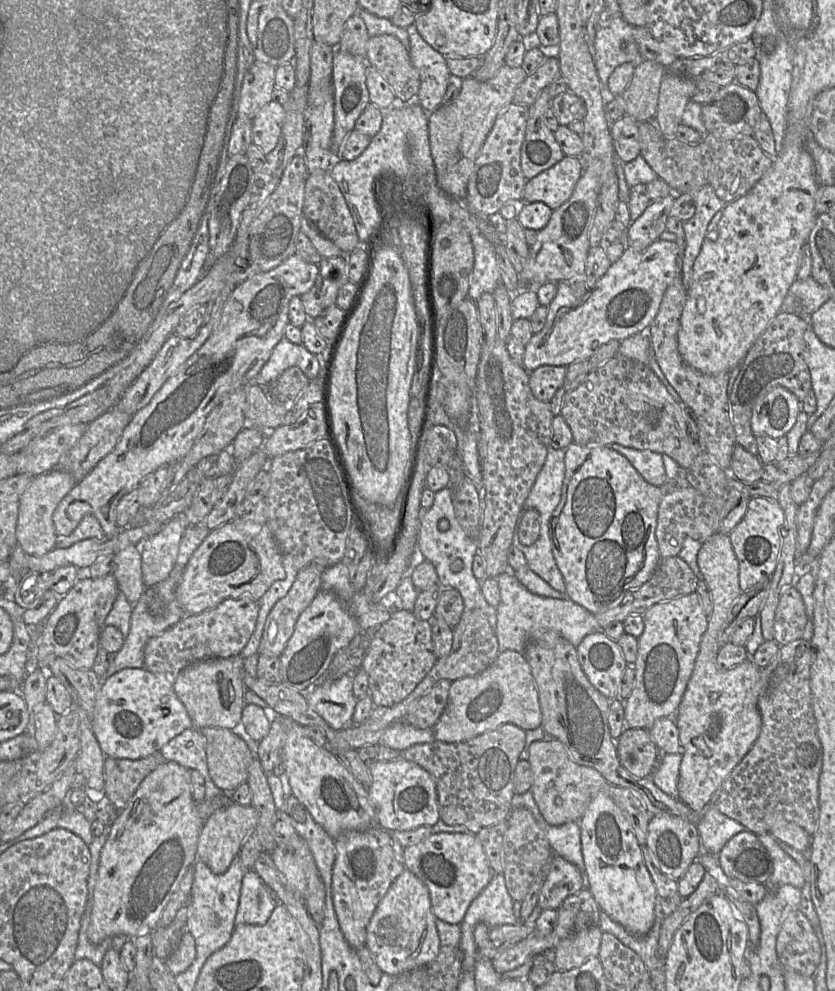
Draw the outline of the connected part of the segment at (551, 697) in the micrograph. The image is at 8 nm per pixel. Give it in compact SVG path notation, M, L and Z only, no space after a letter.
M560 640L554 647L529 642L523 654L529 663L538 692L541 726L547 735L563 744L574 762L595 769L614 786L630 789L650 815L673 815L698 823L702 812L695 812L679 799L670 797L654 784L651 777L635 777L621 766L609 729L611 700L589 682L579 664L576 649L569 641Z

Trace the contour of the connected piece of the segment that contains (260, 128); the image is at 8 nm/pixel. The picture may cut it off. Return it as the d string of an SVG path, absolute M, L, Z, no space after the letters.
M271 101L253 119L252 143L267 155L277 145L286 118L285 108Z

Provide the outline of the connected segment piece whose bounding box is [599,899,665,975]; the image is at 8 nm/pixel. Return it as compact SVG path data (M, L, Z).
M658 899L655 909L655 922L646 935L639 936L631 933L619 923L613 921L601 909L599 926L603 932L613 934L625 946L635 951L644 962L650 975L657 967L657 947L664 917L660 909L660 900Z

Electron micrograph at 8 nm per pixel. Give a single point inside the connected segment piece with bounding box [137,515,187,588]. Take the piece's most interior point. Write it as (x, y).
(159, 552)

